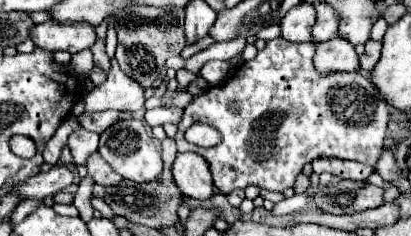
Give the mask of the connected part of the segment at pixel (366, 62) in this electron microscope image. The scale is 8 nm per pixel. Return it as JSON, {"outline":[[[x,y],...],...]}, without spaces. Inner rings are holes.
{"outline":[[[368,40],[368,42],[366,42],[366,50],[364,50],[364,54],[360,56],[360,66],[362,66],[362,70],[370,72],[370,70],[374,68],[374,64],[376,64],[378,58],[380,58],[380,48],[382,48],[382,42],[376,42],[376,40]]]}

